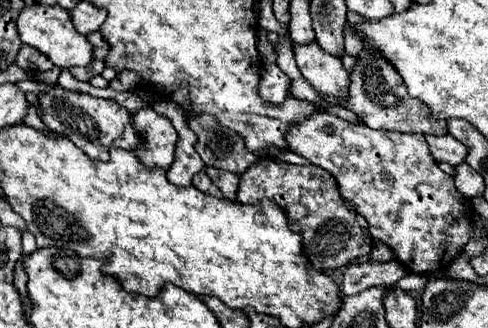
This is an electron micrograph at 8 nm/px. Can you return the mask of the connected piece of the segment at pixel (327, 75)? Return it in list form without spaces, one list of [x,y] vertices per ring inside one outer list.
[[[315,41],[307,45],[293,43],[293,53],[301,75],[315,87],[315,91],[347,99],[349,73],[343,69],[341,59],[323,51]]]

